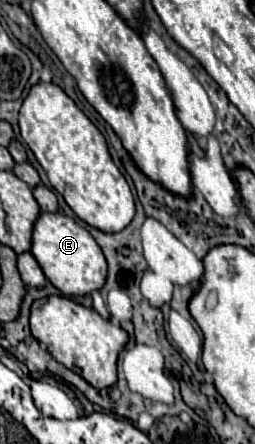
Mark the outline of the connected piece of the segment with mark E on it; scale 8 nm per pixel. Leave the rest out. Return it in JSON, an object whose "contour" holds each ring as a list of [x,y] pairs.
{"contour":[[[61,212],[39,216],[33,228],[31,254],[39,262],[47,280],[65,296],[91,294],[93,290],[101,290],[107,280],[107,262],[93,236],[73,218]]]}

